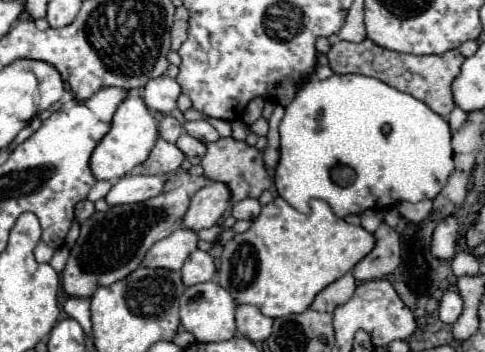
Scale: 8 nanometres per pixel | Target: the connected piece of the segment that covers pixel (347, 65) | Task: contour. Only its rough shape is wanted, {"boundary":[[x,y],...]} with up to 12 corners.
{"boundary":[[337,40],[335,74],[377,78],[449,116],[465,56]]}

